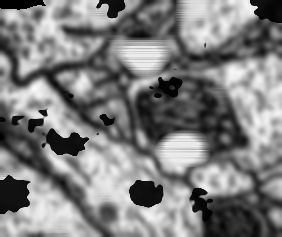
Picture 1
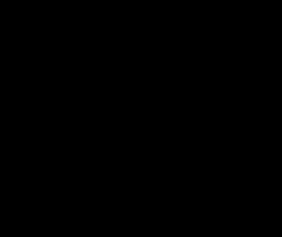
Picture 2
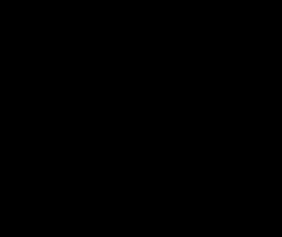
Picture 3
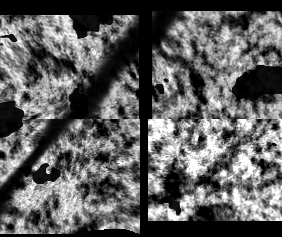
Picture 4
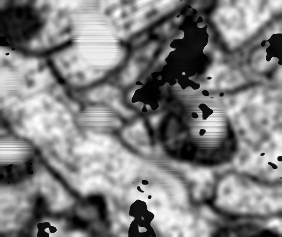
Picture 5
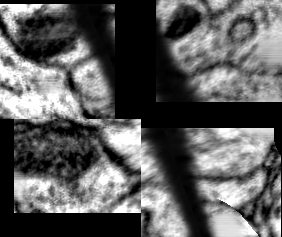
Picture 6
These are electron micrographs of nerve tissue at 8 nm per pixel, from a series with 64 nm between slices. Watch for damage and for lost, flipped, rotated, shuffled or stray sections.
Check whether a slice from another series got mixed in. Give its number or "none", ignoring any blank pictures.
4

